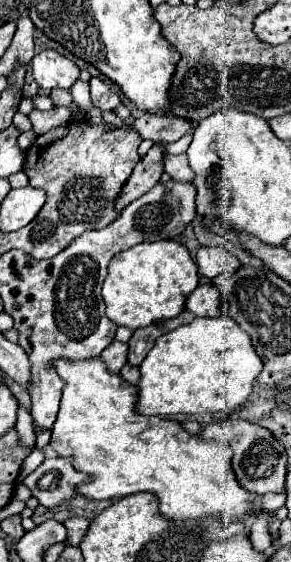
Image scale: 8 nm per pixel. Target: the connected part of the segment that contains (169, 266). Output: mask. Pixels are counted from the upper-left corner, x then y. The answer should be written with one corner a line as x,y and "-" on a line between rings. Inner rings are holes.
174,239
140,243
114,255
102,285
102,297
106,303
106,317
132,331
180,315
184,303
196,317
218,317
222,313
220,291
216,291
214,283
198,285
198,267
194,259
188,249

